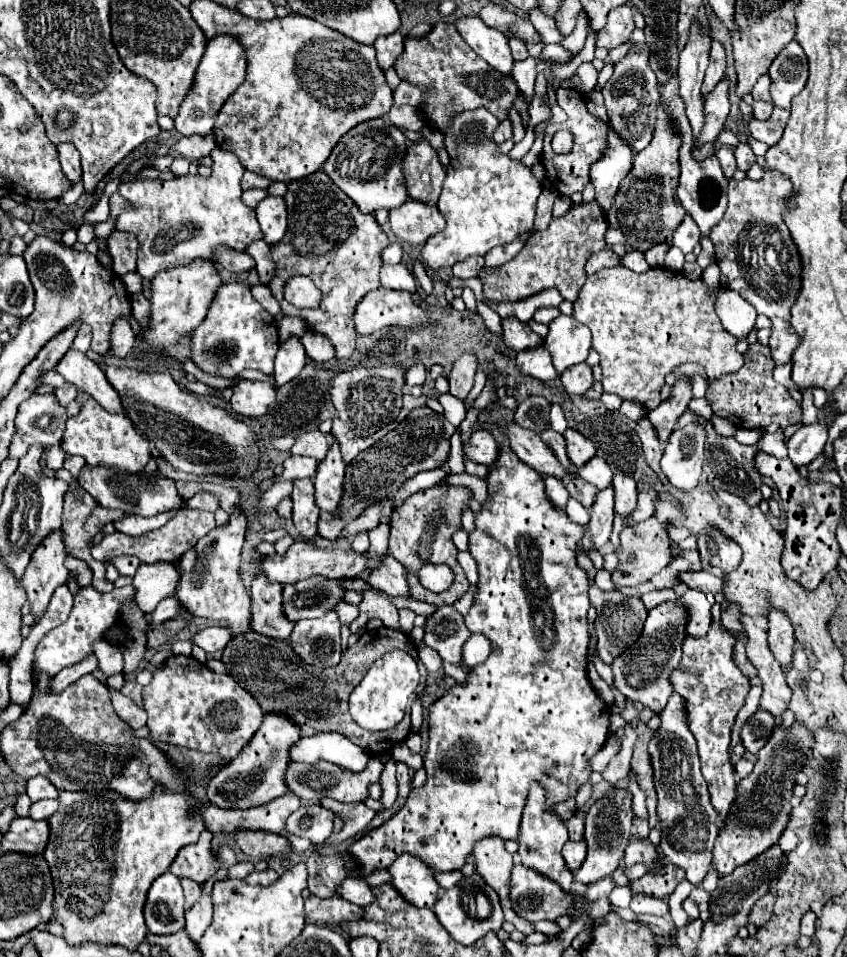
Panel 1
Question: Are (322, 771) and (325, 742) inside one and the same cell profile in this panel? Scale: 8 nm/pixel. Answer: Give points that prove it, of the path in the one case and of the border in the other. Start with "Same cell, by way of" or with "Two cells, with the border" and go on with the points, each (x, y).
Two cells, with the border (291, 760), (309, 764), (314, 764), (318, 761), (329, 761), (344, 767), (344, 769), (360, 772), (366, 768), (368, 761), (372, 757)

